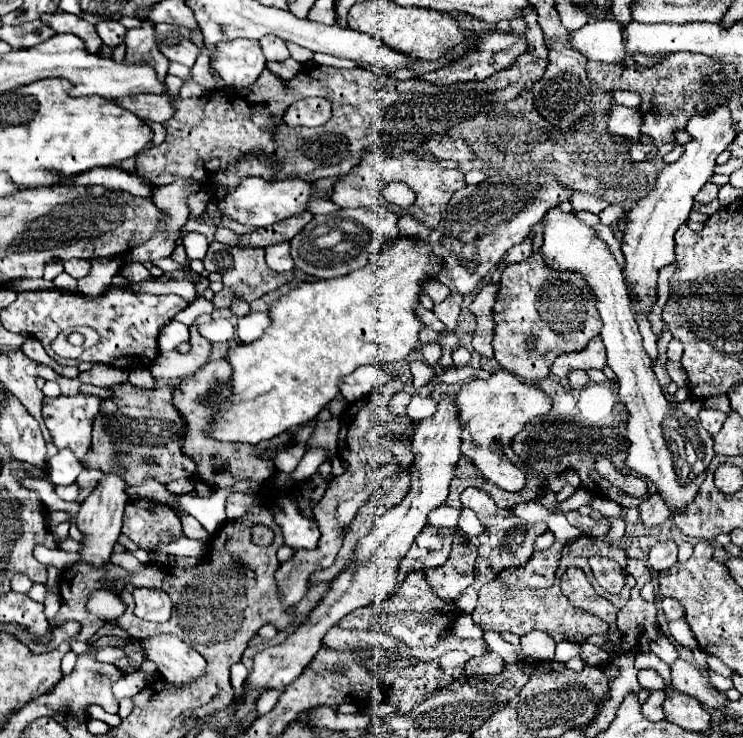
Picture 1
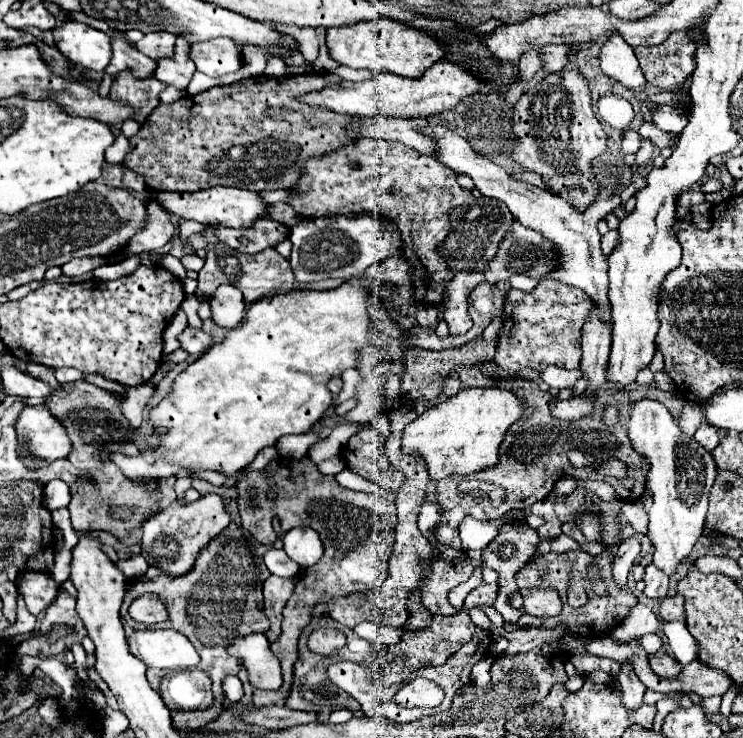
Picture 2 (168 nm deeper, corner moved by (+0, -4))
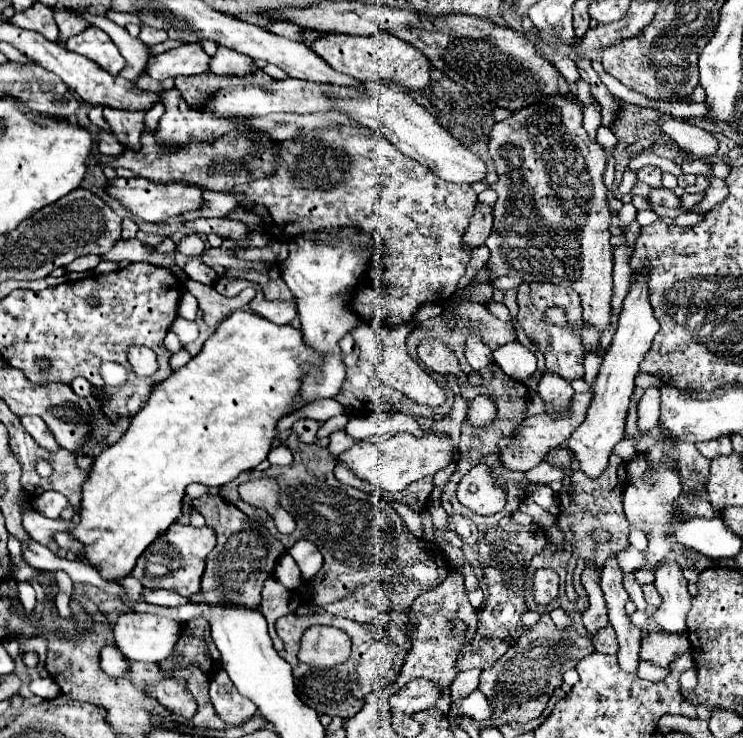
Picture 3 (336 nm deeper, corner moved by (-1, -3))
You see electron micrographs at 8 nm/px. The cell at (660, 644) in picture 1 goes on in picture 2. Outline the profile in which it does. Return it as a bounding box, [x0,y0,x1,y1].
[638,634,664,654]

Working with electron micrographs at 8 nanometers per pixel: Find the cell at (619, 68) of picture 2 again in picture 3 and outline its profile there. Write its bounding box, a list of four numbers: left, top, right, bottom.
[661,115,718,157]

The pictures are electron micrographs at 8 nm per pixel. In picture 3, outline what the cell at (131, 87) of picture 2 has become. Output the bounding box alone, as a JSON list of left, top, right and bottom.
[103,107,145,151]

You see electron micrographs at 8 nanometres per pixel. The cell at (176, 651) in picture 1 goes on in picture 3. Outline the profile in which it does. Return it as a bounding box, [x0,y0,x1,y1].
[113,611,181,663]

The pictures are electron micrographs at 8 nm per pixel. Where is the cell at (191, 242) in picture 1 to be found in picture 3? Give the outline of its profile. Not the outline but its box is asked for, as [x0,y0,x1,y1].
[185,259,217,285]

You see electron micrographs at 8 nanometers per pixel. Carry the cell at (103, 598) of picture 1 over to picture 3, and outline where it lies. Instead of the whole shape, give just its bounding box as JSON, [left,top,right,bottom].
[101,645,127,677]

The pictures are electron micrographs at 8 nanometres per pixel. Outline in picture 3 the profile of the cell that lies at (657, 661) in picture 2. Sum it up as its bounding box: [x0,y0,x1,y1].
[641,633,691,667]

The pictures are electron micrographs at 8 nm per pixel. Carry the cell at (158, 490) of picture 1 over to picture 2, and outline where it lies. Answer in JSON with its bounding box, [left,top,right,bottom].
[142,494,230,576]

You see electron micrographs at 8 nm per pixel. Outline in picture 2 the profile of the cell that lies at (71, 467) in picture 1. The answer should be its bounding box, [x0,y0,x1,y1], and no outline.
[44,480,70,510]

